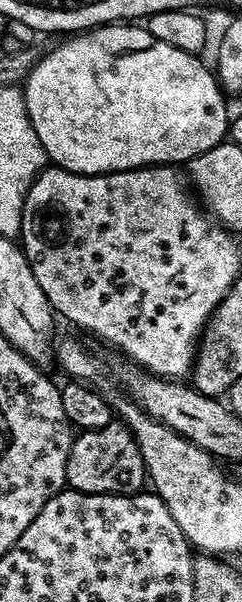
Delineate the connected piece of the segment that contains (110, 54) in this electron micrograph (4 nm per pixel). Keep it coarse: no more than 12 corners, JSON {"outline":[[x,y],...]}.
{"outline":[[135,24],[40,57],[37,140],[76,172],[190,163],[217,78]]}

